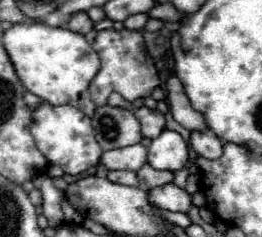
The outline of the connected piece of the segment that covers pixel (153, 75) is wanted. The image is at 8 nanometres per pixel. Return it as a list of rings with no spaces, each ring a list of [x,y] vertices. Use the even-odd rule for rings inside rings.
[[[101,30],[93,42],[95,52],[101,58],[101,68],[97,76],[91,80],[89,92],[97,106],[105,106],[111,92],[119,92],[125,100],[133,102],[137,98],[145,98],[153,92],[153,88],[159,86],[161,78],[155,68],[155,62],[149,62],[149,56],[145,52],[143,34],[139,30]]]

